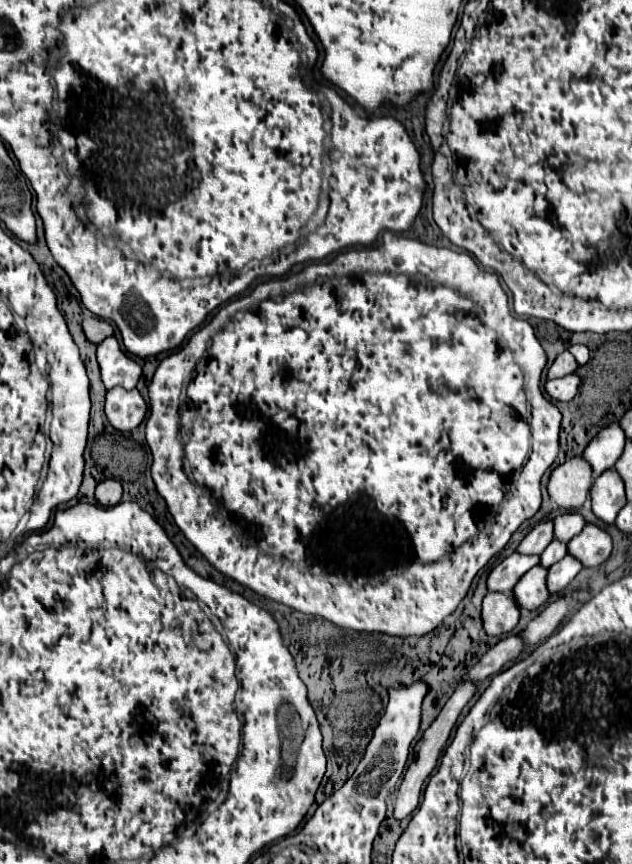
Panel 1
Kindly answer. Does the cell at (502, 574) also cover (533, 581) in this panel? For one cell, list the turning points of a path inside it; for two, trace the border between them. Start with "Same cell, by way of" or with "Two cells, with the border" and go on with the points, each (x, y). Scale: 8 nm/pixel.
Two cells, with the border (512, 593), (512, 588), (516, 586), (520, 578), (523, 578), (524, 574), (528, 573), (528, 570), (539, 565)

